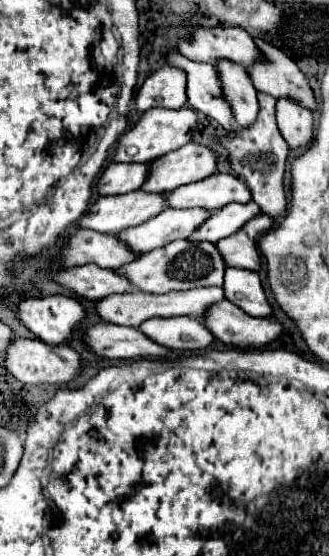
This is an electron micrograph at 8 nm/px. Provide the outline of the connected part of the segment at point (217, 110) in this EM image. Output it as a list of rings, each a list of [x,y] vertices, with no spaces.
[[[169,53],[167,63],[187,71],[189,105],[195,111],[215,119],[225,131],[235,131],[235,117],[231,117],[231,105],[223,101],[223,87],[219,85],[215,65],[189,61],[181,53]]]

